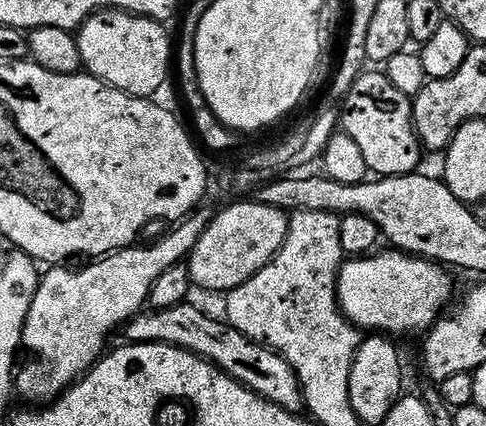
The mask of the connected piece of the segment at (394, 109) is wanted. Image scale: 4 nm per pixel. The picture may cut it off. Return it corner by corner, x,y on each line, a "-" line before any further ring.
385,71
359,72
346,95
341,97
340,104
341,131
356,141
371,173
379,177
408,175
419,167
418,159
424,155
424,149
414,133
414,105
411,97
388,82

